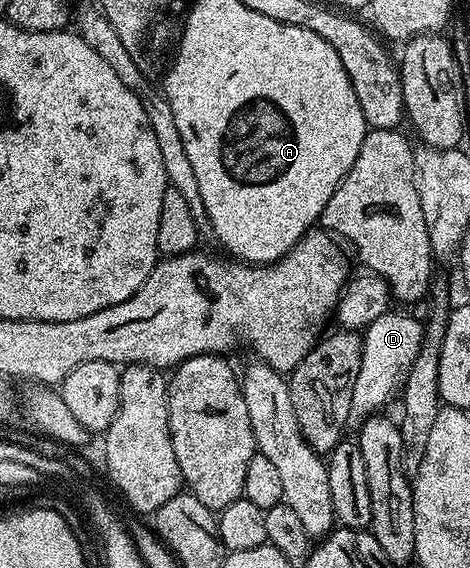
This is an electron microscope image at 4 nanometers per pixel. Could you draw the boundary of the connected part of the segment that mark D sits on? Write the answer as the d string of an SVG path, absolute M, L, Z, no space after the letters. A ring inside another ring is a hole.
M387 311L380 315L362 333L362 358L360 359L360 375L356 375L356 383L352 383L352 407L350 420L361 423L367 417L377 414L386 399L399 392L406 380L406 372L412 367L416 355L422 346L424 325L421 320L409 317L406 313Z

